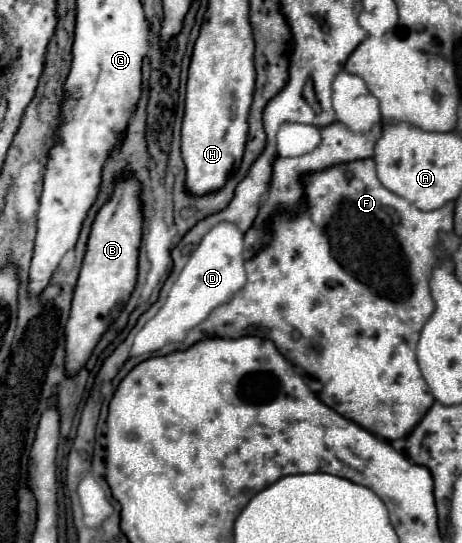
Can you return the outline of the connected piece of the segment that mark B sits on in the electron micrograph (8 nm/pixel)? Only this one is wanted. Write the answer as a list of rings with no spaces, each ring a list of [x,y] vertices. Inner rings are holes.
[[[125,179],[115,185],[111,201],[97,213],[79,281],[75,287],[69,321],[65,325],[65,375],[77,375],[107,327],[121,315],[137,281],[137,255],[141,245],[141,201],[139,181]]]

